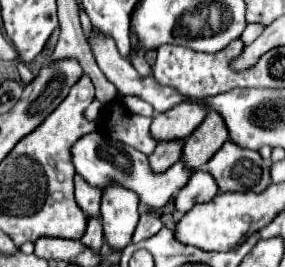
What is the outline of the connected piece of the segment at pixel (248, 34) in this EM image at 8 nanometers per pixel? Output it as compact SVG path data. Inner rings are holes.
M248 24L248 26L246 26L246 30L244 30L244 32L242 32L242 36L240 36L242 44L244 44L244 46L252 44L252 42L262 34L262 30L264 30L264 28L262 28L260 24Z

